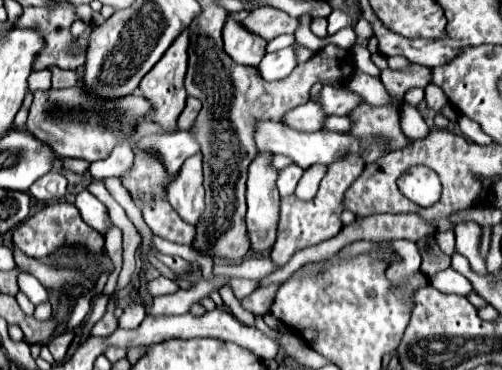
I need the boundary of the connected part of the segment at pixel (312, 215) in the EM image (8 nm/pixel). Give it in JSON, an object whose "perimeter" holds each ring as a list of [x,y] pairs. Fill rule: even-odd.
{"perimeter":[[[347,154],[345,158],[337,160],[335,164],[331,164],[327,168],[327,174],[321,180],[319,192],[313,200],[301,202],[295,196],[289,196],[289,200],[281,200],[281,220],[279,220],[279,228],[277,228],[277,242],[273,244],[273,250],[271,250],[271,260],[275,264],[283,266],[289,262],[289,258],[297,250],[315,246],[315,244],[339,234],[339,230],[343,228],[343,224],[339,220],[339,214],[343,212],[343,208],[341,208],[343,194],[361,172],[363,172],[363,160],[357,154]]]}

